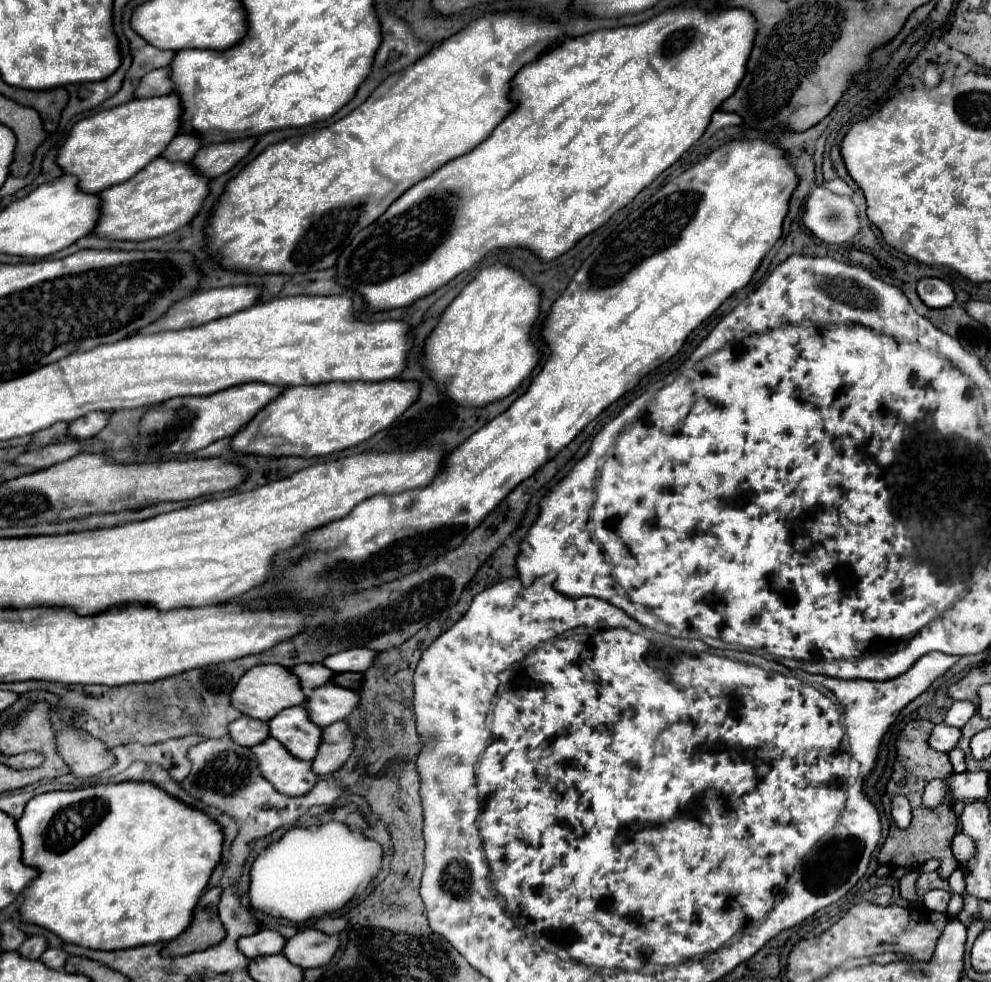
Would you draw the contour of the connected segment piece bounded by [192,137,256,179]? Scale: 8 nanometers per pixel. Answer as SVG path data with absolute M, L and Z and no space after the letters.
M254 137L244 141L230 141L230 143L216 143L216 145L204 145L198 149L196 157L192 159L192 165L204 173L204 177L218 177L228 173L240 159L246 157L246 153L256 143Z

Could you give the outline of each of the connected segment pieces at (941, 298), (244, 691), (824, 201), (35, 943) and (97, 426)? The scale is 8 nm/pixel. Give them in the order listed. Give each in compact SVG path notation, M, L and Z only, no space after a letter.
M920 279L918 297L924 301L924 305L932 309L944 309L954 303L954 291L942 279Z
M258 665L252 667L248 673L244 673L238 681L238 685L232 691L232 707L238 709L240 713L260 719L260 721L270 721L276 713L280 713L286 707L294 707L294 705L304 705L306 695L302 693L300 681L288 671L282 669L280 665Z
M816 187L808 197L802 221L824 243L846 243L860 231L852 199L824 187Z
M28 937L18 947L18 955L24 959L40 959L40 955L44 951L46 951L46 939L44 937Z
M88 413L88 417L80 417L80 421L72 421L68 425L68 437L90 439L106 427L108 417L110 417L110 413Z

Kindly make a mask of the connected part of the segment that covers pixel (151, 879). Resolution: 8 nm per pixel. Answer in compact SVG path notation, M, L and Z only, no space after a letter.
M126 781L126 783L118 783L118 785L94 785L94 787L84 787L84 789L74 789L74 791L50 791L50 793L42 793L36 795L28 801L22 819L16 823L20 839L22 839L22 861L28 867L38 869L38 877L34 877L30 881L30 885L22 891L24 899L18 907L20 919L24 923L32 923L38 925L46 931L52 931L54 935L58 935L64 943L74 943L80 947L90 947L90 949L100 949L100 951L116 951L116 949L128 949L128 947L140 947L146 943L168 943L172 941L172 937L178 937L180 933L184 933L184 929L190 925L192 919L192 909L198 901L198 897L202 895L202 891L208 885L210 873L212 869L218 865L220 861L220 853L222 853L222 827L210 819L206 813L196 811L184 803L180 803L178 799L174 799L172 795L168 795L166 791L158 789L156 785L148 783L148 781Z

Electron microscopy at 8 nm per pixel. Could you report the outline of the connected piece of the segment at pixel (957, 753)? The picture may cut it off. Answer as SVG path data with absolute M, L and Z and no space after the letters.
M958 747L952 749L952 751L948 753L948 757L950 757L950 763L952 763L952 767L954 767L954 773L962 773L962 771L966 771L964 753L962 753Z

